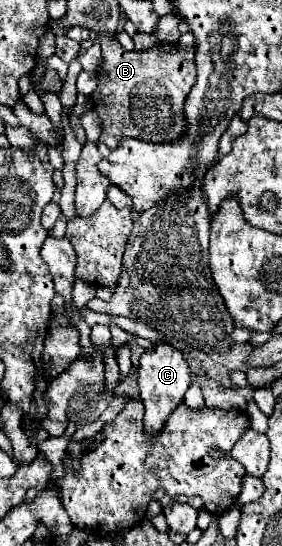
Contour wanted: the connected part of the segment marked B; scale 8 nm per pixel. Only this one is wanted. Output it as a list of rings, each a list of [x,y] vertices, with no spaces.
[[[98,33],[96,39],[102,45],[102,65],[98,69],[98,87],[90,101],[102,121],[100,141],[116,149],[124,137],[152,143],[178,139],[186,129],[184,99],[196,79],[194,47],[170,45],[170,51],[164,47],[126,51],[114,35]]]

